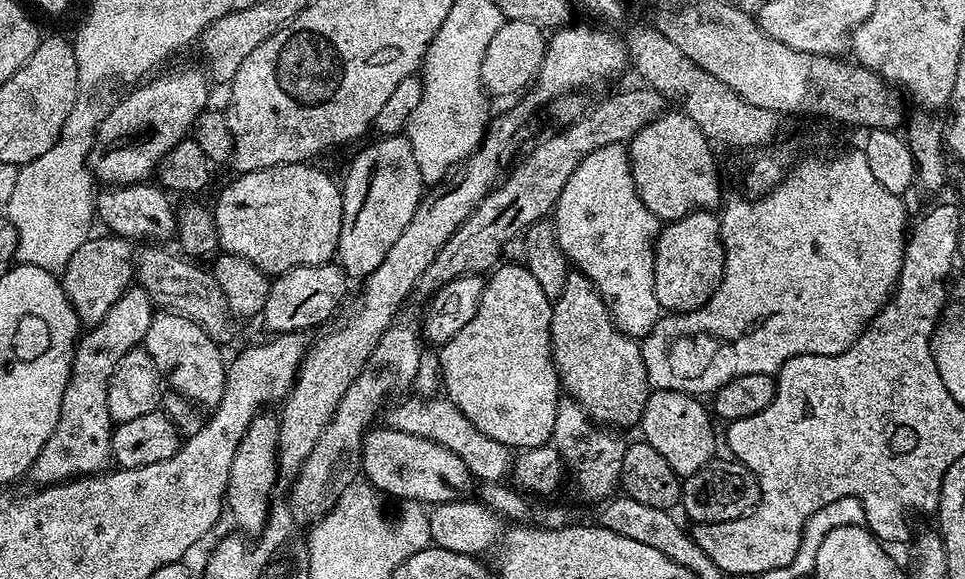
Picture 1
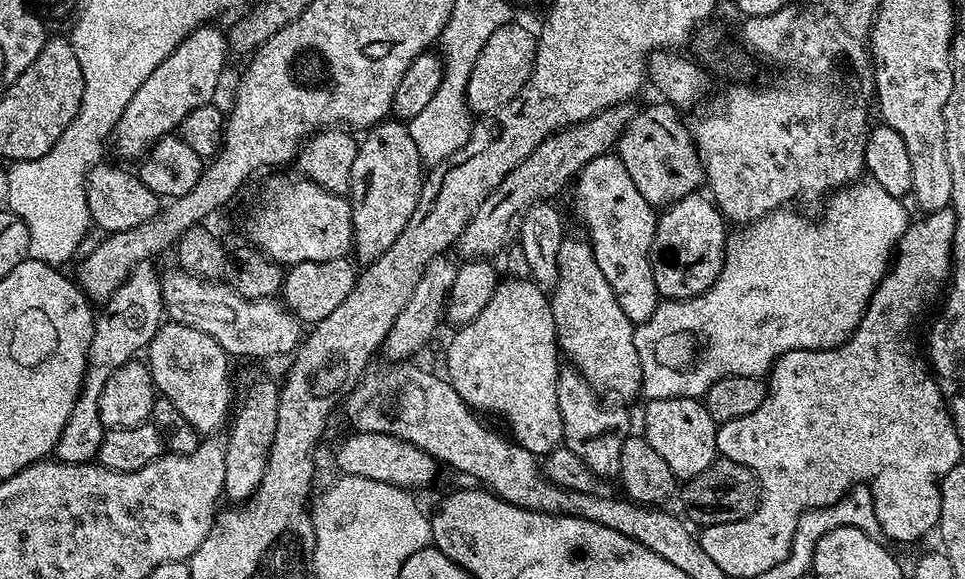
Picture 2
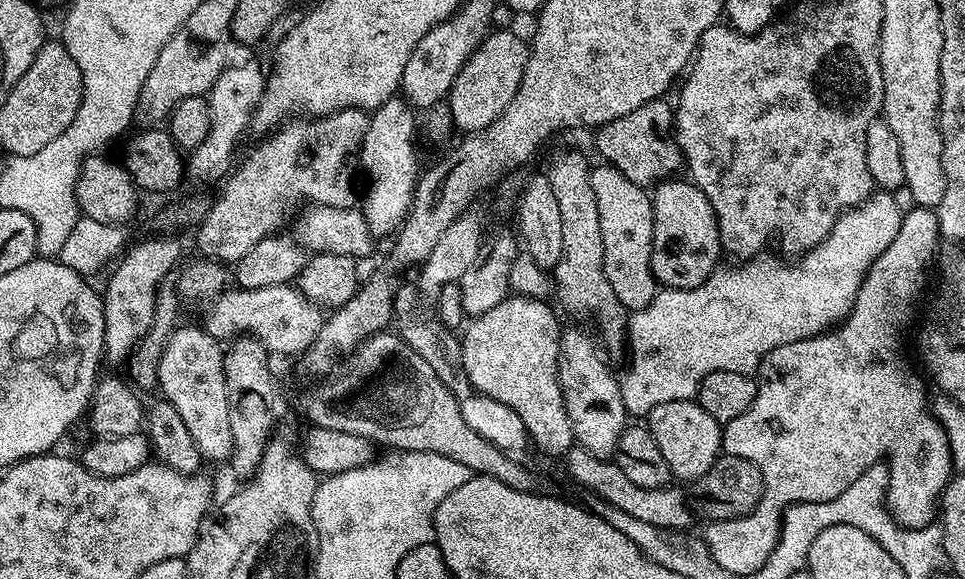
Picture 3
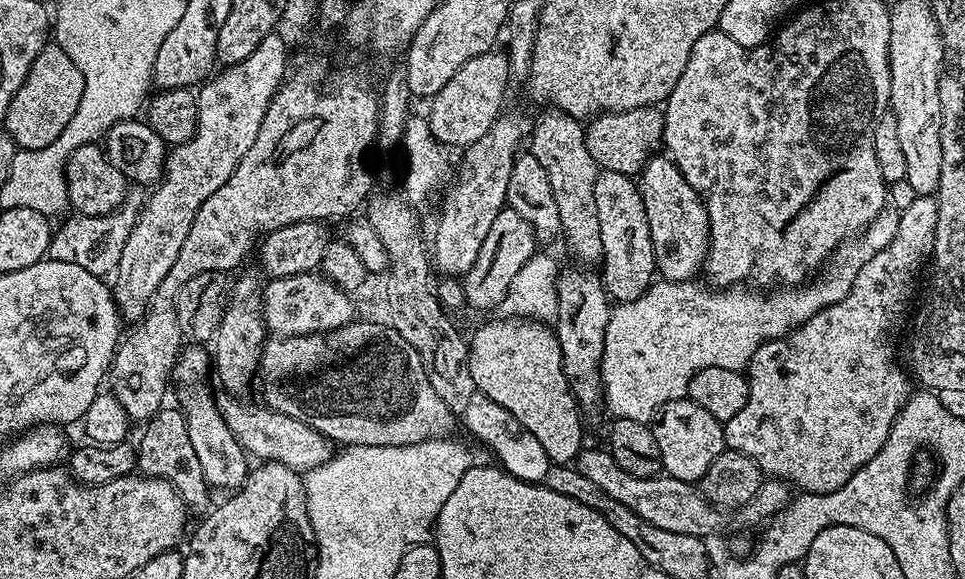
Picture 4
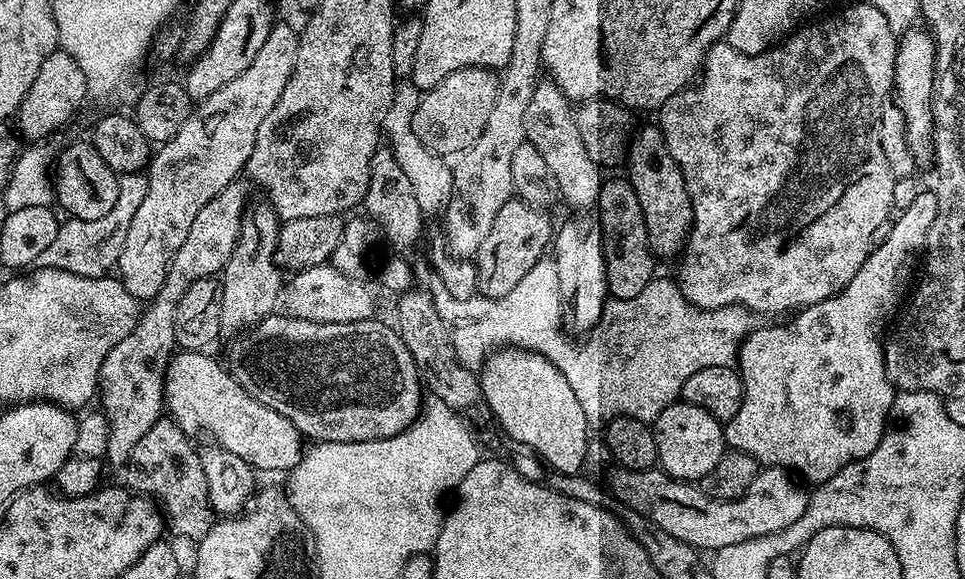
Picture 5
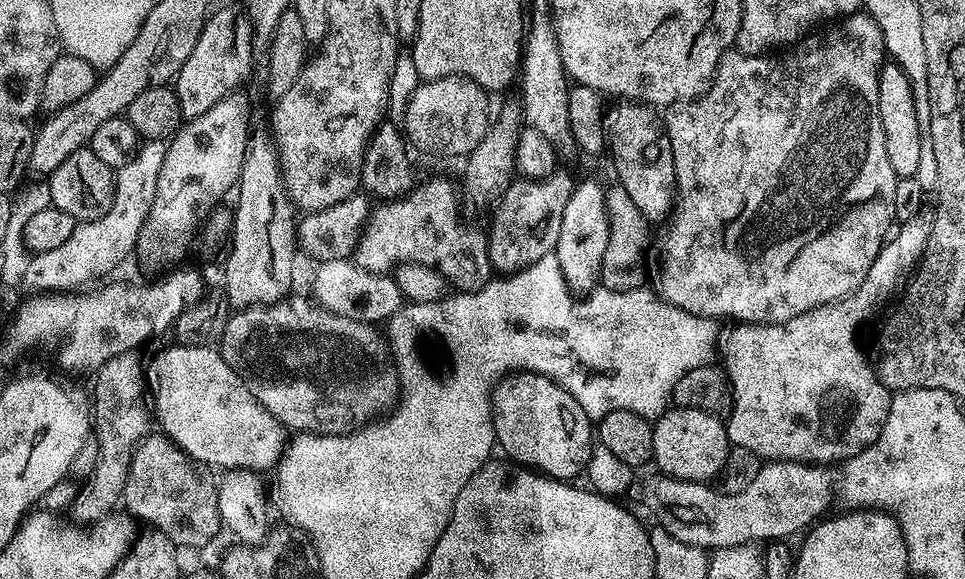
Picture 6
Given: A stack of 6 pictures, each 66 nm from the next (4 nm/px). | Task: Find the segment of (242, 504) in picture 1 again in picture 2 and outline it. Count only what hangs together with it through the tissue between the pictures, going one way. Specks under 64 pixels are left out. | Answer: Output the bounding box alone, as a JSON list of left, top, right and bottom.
[224,380,280,502]

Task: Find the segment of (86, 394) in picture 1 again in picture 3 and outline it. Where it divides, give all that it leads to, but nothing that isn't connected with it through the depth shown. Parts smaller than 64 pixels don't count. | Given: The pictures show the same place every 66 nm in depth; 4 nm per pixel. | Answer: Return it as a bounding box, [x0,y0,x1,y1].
[102,234,180,364]

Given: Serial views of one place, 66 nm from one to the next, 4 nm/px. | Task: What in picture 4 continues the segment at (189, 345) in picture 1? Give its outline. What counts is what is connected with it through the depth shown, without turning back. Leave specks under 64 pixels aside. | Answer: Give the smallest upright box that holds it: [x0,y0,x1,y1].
[170,346,250,490]

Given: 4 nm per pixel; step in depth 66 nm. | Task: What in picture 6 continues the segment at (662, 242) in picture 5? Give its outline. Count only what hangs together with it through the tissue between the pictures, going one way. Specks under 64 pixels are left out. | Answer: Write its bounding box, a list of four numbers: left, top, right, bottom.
[604,102,676,222]

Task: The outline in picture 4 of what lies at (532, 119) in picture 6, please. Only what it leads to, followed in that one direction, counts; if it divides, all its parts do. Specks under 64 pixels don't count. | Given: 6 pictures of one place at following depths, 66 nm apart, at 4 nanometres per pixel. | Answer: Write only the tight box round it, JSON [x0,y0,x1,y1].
[530,110,603,266]

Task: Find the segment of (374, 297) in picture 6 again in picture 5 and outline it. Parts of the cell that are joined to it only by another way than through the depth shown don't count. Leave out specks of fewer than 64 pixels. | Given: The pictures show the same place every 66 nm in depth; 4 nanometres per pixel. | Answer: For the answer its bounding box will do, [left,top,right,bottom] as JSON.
[281,263,374,322]

